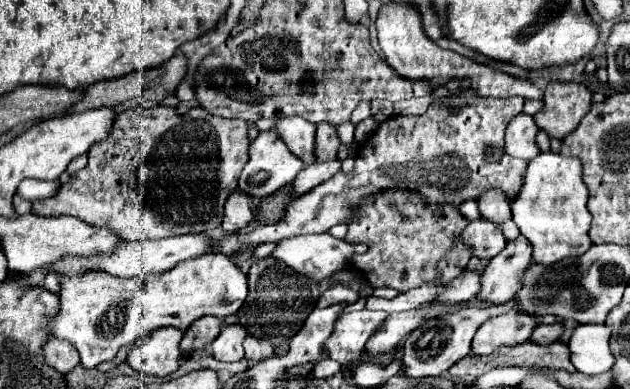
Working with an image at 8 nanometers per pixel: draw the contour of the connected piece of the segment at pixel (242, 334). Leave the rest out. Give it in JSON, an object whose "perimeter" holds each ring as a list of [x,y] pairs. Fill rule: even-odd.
{"perimeter":[[[240,324],[224,326],[220,336],[214,340],[214,358],[220,362],[240,362],[244,360],[244,340],[248,332]]]}

